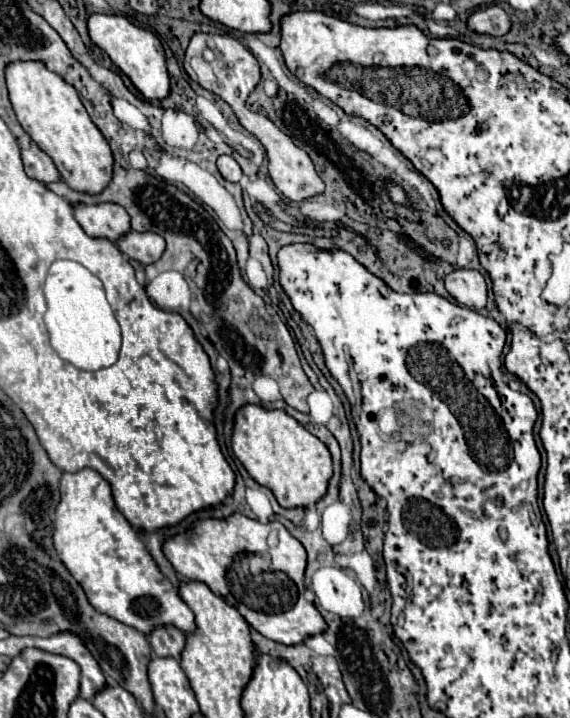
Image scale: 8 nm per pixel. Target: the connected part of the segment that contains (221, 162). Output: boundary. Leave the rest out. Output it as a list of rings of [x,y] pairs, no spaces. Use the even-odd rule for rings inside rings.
[[[220,156],[216,164],[218,164],[218,172],[222,174],[224,180],[238,182],[242,178],[242,168],[236,164],[236,160],[232,156]]]

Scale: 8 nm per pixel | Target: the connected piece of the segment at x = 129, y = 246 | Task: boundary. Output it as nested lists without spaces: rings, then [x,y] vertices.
[[[128,230],[118,238],[118,248],[132,260],[138,260],[142,264],[156,262],[164,252],[164,238],[154,232],[136,232]]]

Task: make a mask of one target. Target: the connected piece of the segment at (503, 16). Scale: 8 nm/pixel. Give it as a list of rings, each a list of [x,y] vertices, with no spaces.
[[[490,4],[486,8],[476,10],[470,16],[468,28],[478,34],[504,36],[512,28],[512,22],[510,22],[510,16],[504,12],[504,8],[500,8],[498,4]]]

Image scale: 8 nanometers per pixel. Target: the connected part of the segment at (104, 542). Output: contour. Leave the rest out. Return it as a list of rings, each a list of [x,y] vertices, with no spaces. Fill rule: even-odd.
[[[92,468],[64,474],[62,500],[54,520],[54,548],[64,566],[84,588],[88,602],[102,614],[150,634],[158,624],[174,622],[178,630],[194,630],[194,614],[182,602],[178,590],[164,578],[148,554],[144,540],[114,506],[110,484]]]

